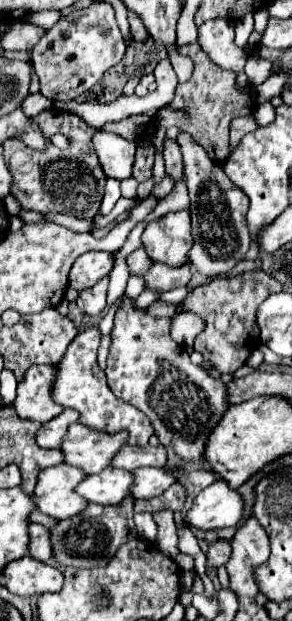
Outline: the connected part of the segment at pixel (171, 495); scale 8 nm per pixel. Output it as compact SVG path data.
M181 483L171 485L163 495L153 497L153 499L135 499L135 511L137 513L151 513L155 515L157 511L181 511L187 499L187 489Z

